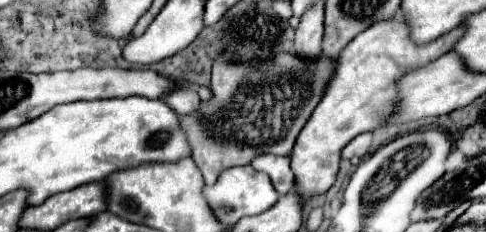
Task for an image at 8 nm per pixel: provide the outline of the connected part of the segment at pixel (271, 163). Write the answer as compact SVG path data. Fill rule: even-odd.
M262 153L262 157L254 157L254 161L250 165L258 171L268 173L280 195L286 195L288 191L292 191L296 181L294 181L294 173L290 169L290 155L278 157L278 155Z

